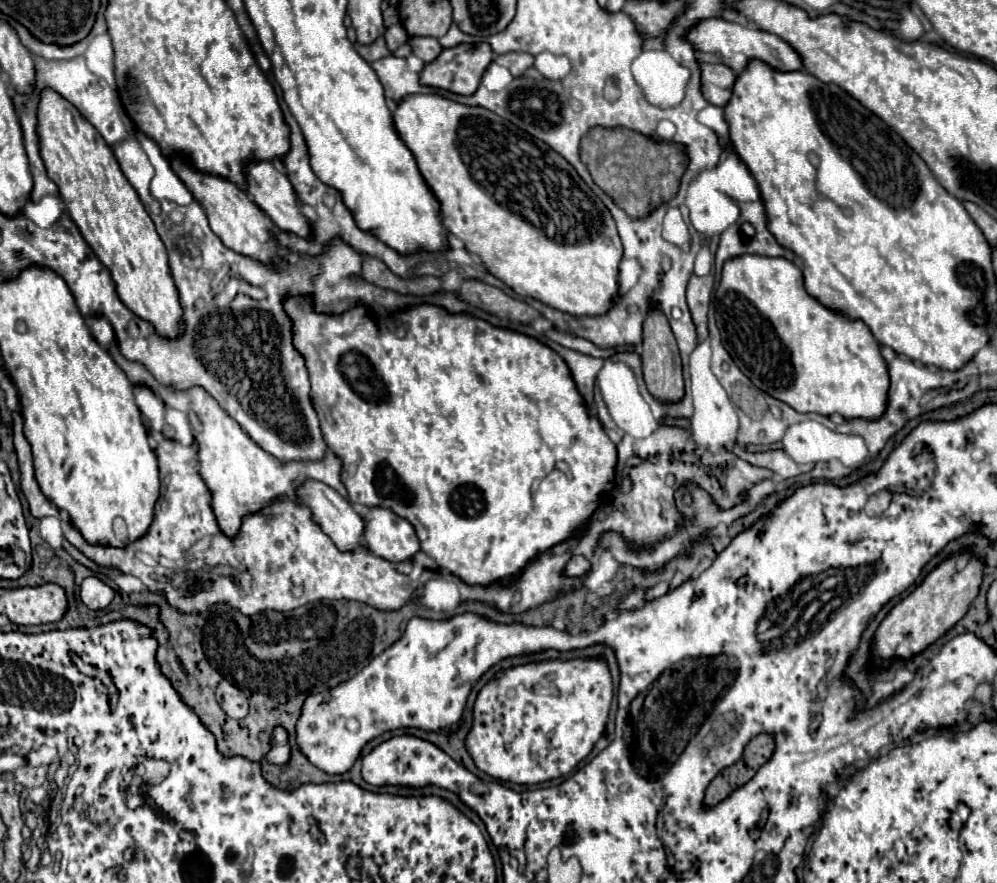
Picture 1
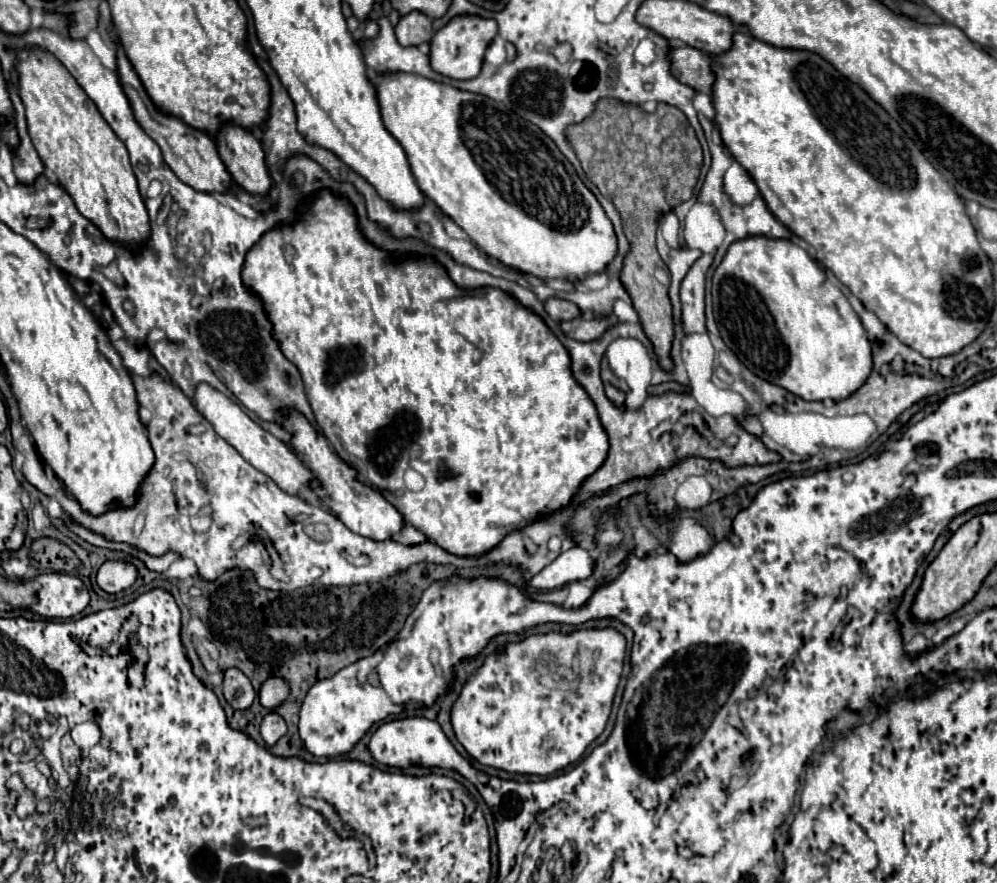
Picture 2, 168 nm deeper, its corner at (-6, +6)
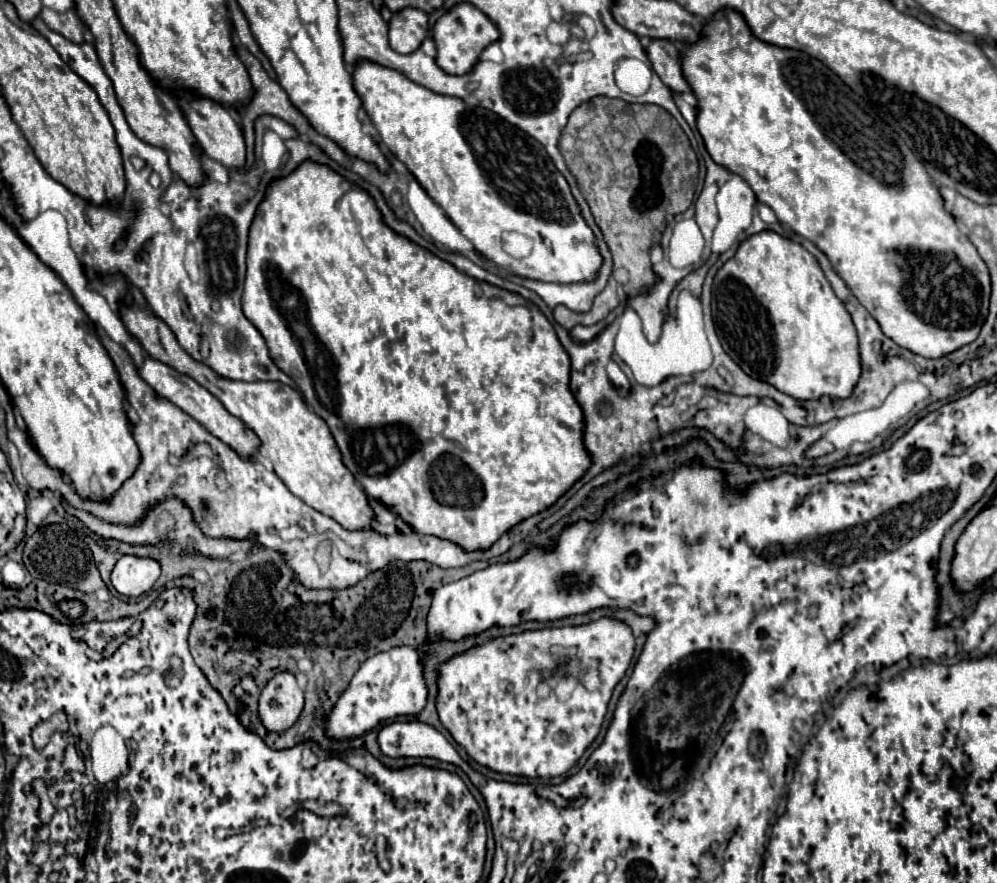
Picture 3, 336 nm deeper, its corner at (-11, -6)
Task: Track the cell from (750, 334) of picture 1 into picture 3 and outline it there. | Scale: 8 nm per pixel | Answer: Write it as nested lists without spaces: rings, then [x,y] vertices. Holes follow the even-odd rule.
[[[763,231],[763,233],[751,235],[749,239],[745,239],[745,241],[739,245],[735,257],[729,259],[729,261],[717,271],[717,275],[715,275],[715,279],[713,279],[713,301],[711,301],[711,305],[713,305],[713,321],[715,321],[715,327],[717,327],[717,335],[719,335],[719,341],[721,341],[723,349],[725,349],[725,353],[727,353],[749,377],[759,379],[759,381],[765,381],[765,383],[773,385],[775,389],[779,389],[781,393],[787,393],[787,395],[791,395],[791,397],[795,397],[795,399],[799,399],[799,401],[821,399],[823,395],[827,395],[827,397],[831,397],[831,399],[847,399],[847,397],[853,393],[853,389],[855,389],[855,385],[857,385],[857,381],[859,381],[859,377],[861,377],[861,357],[859,357],[857,329],[855,329],[855,325],[853,325],[853,321],[851,321],[851,315],[847,313],[843,301],[841,301],[841,299],[835,295],[835,291],[831,289],[831,285],[829,285],[827,277],[823,275],[823,271],[821,271],[819,263],[815,261],[815,257],[813,257],[805,247],[801,247],[799,243],[789,241],[789,239],[785,239],[785,237],[781,237],[781,235],[773,233],[773,231]]]

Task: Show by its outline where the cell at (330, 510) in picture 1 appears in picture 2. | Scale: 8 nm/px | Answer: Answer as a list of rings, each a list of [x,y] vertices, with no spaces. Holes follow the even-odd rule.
[[[196,385],[192,403],[196,403],[198,413],[214,427],[214,431],[228,441],[252,467],[256,467],[258,471],[262,471],[264,475],[268,475],[280,489],[284,489],[286,493],[298,495],[300,485],[308,485],[308,481],[314,477],[300,461],[300,457],[296,453],[290,451],[290,447],[282,441],[278,441],[272,433],[264,431],[256,421],[252,421],[246,411],[234,403],[230,397],[226,397],[224,393],[220,393],[218,389],[214,389],[212,385]]]

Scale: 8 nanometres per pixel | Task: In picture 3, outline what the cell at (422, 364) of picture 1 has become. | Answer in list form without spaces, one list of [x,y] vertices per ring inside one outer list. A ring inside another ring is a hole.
[[[305,161],[291,175],[269,185],[249,233],[243,313],[265,337],[275,365],[297,383],[307,405],[329,425],[343,463],[351,469],[359,485],[363,485],[365,493],[395,511],[417,533],[451,541],[467,553],[487,551],[511,527],[549,509],[593,463],[583,445],[585,417],[569,389],[569,355],[539,307],[517,293],[467,277],[421,245],[393,233],[383,225],[375,201],[325,165]]]

